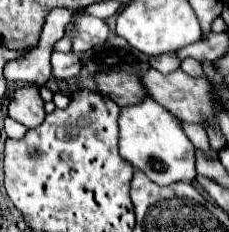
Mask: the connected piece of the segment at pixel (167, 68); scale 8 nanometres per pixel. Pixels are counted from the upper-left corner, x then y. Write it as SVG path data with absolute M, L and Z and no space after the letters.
M165 53L157 56L151 56L149 58L149 66L151 68L155 68L155 70L159 70L161 74L169 74L169 72L173 72L173 70L177 70L180 68L181 61L174 53Z

